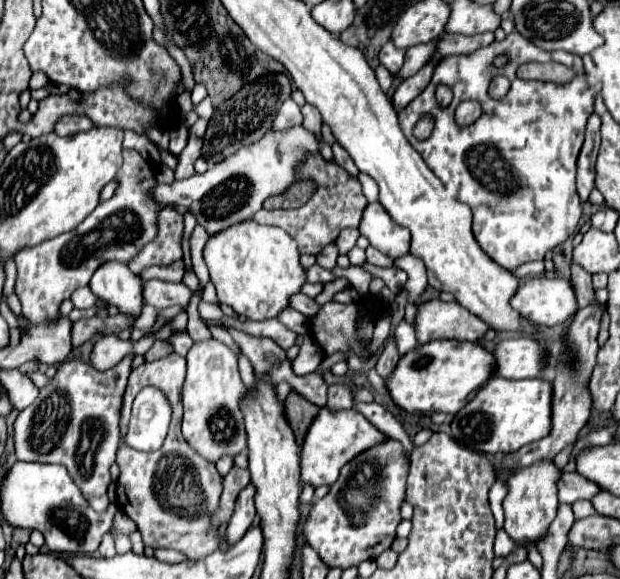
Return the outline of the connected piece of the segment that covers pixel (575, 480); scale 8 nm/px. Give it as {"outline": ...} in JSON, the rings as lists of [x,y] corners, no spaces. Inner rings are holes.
{"outline":[[[562,472],[558,478],[558,500],[566,504],[574,504],[576,500],[590,500],[594,494],[598,494],[600,486],[584,478],[582,474],[574,472]]]}

